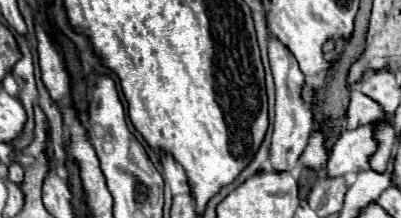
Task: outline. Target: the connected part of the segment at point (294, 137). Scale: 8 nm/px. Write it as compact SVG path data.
M274 35L268 37L268 55L270 55L270 67L276 83L276 117L274 117L274 133L272 133L272 149L270 149L270 163L274 171L292 171L300 163L300 155L306 149L308 137L312 133L312 111L302 101L300 89L304 85L304 75L298 67L298 61L294 55L290 55L290 49L274 39Z

